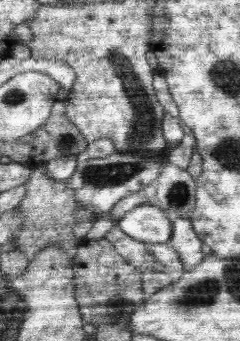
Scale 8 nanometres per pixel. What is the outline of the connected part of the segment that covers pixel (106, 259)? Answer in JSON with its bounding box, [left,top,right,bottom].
[73,239,145,305]

